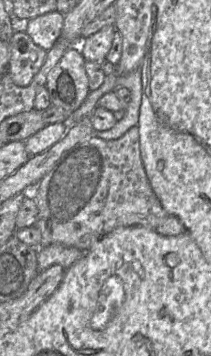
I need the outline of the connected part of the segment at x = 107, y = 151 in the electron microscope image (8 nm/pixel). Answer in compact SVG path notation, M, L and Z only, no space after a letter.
M137 125L115 140L107 141L93 136L78 143L63 153L52 169L30 192L38 208L38 217L34 226L41 232L41 247L61 244L87 251L102 237L121 227L142 226L168 237L186 232L182 222L165 211L149 183L141 158Z

